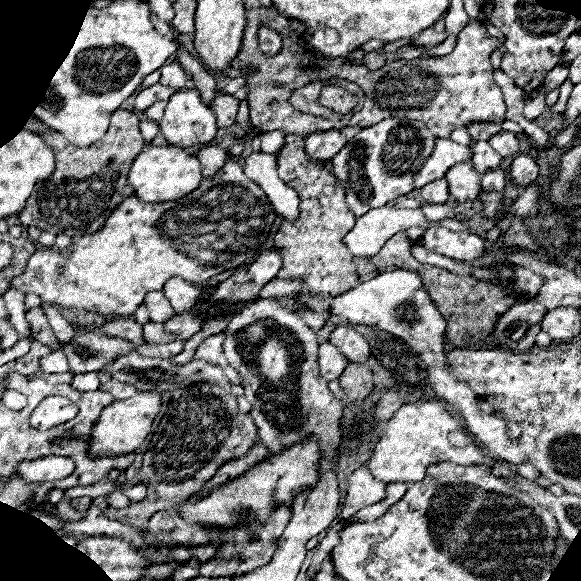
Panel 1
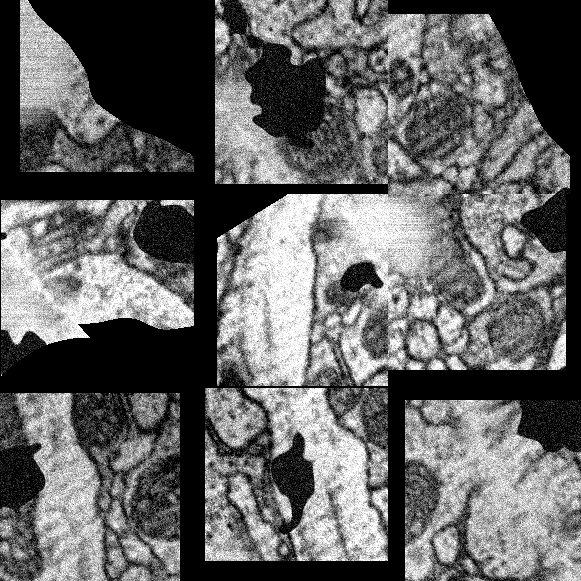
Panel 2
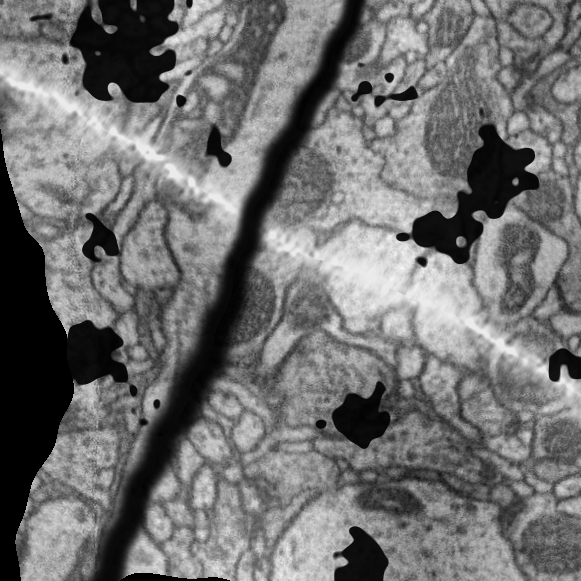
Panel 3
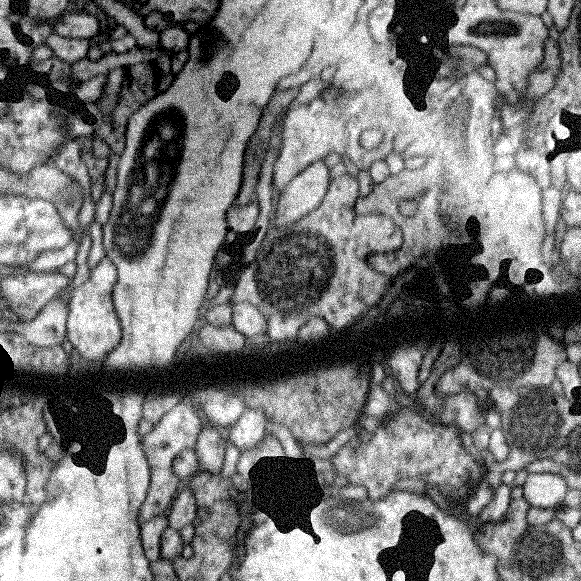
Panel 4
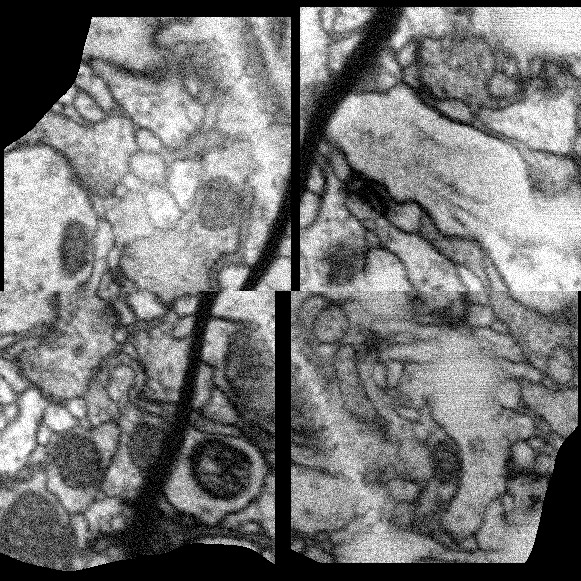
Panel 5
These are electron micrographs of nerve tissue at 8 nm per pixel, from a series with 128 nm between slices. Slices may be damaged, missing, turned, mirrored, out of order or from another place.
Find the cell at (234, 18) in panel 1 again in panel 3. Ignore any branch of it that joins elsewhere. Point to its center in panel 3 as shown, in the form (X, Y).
(438, 337)

